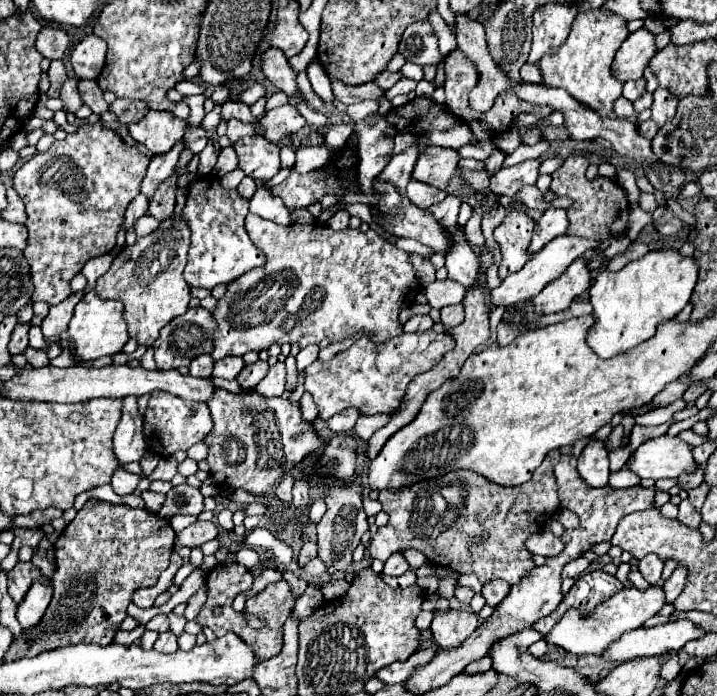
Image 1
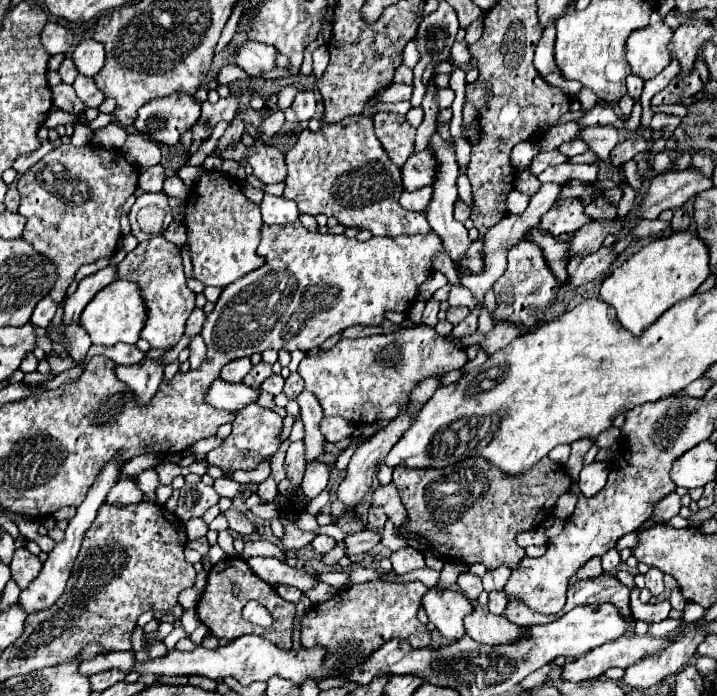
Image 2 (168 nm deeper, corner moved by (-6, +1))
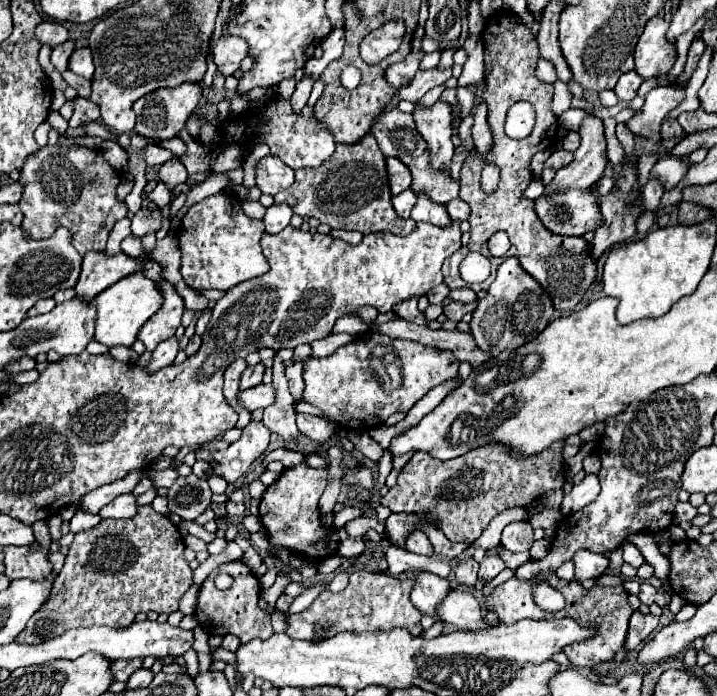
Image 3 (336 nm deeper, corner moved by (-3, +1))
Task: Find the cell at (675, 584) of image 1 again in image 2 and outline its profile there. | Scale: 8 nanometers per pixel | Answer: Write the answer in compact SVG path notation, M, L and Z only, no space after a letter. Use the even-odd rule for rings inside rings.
M636 586L630 593L630 608L636 620L654 624L654 622L662 622L668 618L668 612L672 608L668 600L664 600L660 604L642 604L639 600L639 594L640 589Z

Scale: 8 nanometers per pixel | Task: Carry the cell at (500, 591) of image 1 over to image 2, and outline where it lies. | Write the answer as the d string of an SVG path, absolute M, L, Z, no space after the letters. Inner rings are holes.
M494 568L494 570L488 570L484 576L482 576L482 584L484 584L484 590L486 592L492 592L492 590L502 590L506 580L510 578L510 568Z

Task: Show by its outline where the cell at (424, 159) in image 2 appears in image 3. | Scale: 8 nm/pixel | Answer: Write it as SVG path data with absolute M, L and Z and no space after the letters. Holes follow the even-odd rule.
M387 158L387 164L389 164L389 184L391 184L393 196L397 196L403 190L411 188L409 168L401 160L397 160L397 158Z

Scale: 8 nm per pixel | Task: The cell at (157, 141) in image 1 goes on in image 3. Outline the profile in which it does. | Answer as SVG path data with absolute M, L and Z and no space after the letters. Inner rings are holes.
M181 84L177 88L161 88L157 92L151 92L149 96L143 96L133 104L133 110L137 114L135 132L139 136L153 138L153 140L175 138L185 128L187 118L195 114L199 102L201 102L201 86L199 84Z

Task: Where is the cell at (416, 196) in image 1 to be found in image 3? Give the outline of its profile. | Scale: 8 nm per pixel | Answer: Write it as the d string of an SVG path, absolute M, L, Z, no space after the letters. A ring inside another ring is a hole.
M405 190L399 196L393 196L393 208L401 218L409 218L413 204L415 204L415 192L413 190Z

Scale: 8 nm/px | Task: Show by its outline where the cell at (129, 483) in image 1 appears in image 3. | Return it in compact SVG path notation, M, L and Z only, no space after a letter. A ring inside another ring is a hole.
M121 494L115 500L111 500L107 506L99 510L101 518L131 518L137 512L137 502L133 494Z

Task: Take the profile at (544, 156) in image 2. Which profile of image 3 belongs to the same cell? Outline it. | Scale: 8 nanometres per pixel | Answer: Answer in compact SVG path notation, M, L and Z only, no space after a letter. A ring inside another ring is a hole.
M557 150L557 152L553 152L553 154L545 160L545 166L547 166L547 168L561 168L561 166L569 164L569 160L573 160L571 152L567 152L567 150Z

